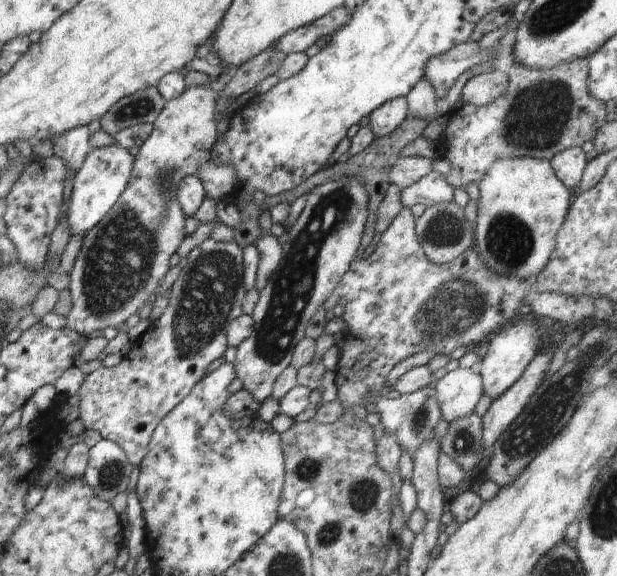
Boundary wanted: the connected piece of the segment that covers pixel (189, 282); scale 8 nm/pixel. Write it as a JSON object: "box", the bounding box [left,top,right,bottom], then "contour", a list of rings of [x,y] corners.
{"box":[78,237,245,468],"contour":[[[211,237],[194,248],[187,257],[187,264],[172,284],[169,304],[161,317],[153,322],[130,346],[129,353],[113,368],[99,367],[84,376],[78,395],[80,398],[80,419],[86,429],[97,430],[103,439],[118,444],[127,455],[132,468],[140,466],[150,443],[155,427],[183,398],[187,398],[192,388],[205,376],[211,362],[223,358],[228,348],[229,325],[241,316],[241,306],[245,302],[243,287],[242,248],[231,241],[222,243]]]}

